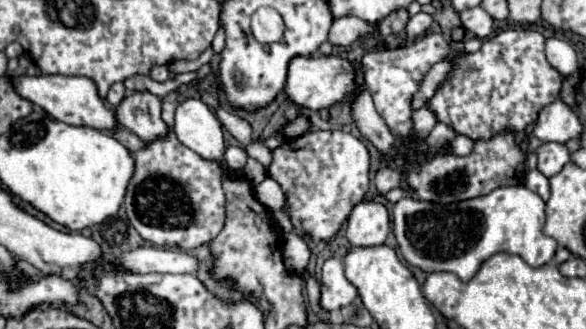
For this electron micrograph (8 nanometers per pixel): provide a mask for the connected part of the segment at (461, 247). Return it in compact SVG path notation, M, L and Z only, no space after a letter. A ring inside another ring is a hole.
M524 185L498 187L490 195L452 205L454 211L440 207L404 197L392 211L394 235L402 257L426 273L452 271L462 281L468 281L494 253L520 255L530 267L542 267L554 259L558 243L544 235L544 201Z

